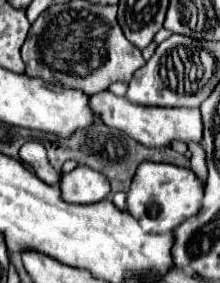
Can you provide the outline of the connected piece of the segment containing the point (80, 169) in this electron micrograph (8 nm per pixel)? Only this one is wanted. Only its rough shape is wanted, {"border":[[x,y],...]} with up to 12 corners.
{"border":[[85,165],[61,173],[65,201],[83,205],[109,195],[105,175]]}

